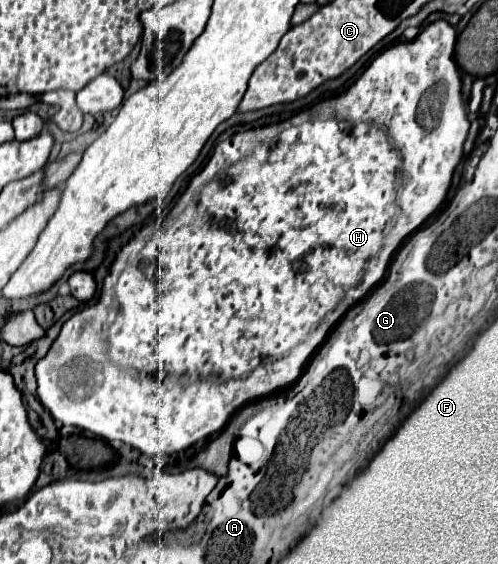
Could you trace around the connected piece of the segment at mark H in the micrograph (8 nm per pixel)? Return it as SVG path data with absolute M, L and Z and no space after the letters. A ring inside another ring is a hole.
M437 19L429 23L413 41L401 41L383 51L381 55L377 55L373 63L363 71L363 75L344 93L335 97L325 97L309 108L296 112L287 120L255 127L253 128L255 131L249 129L243 133L236 133L231 139L218 142L205 169L197 177L193 177L189 187L177 197L175 203L179 209L173 215L167 215L167 219L159 225L153 239L155 220L150 219L145 226L136 231L134 237L118 252L109 275L103 281L97 301L73 313L63 323L61 333L57 335L57 351L53 351L51 345L49 353L37 361L35 365L37 395L41 403L51 411L51 415L65 425L95 433L103 441L123 441L149 457L171 455L184 451L193 443L223 430L229 417L239 407L246 405L247 401L270 396L275 389L293 384L300 377L299 372L303 371L309 355L325 339L329 329L339 321L339 317L345 315L349 307L353 307L359 299L363 299L373 289L373 285L377 285L385 277L393 254L407 235L411 235L417 227L421 227L441 207L441 203L447 197L455 167L459 165L463 155L463 143L471 127L461 101L461 79L459 79L461 75L455 63L455 41L457 41L455 29L445 19Z

